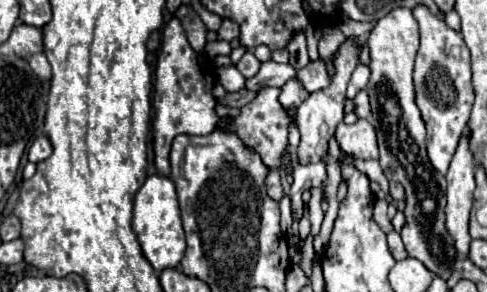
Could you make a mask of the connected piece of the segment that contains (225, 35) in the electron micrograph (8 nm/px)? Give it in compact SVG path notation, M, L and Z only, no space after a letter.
M224 20L222 26L220 26L220 30L218 30L218 40L232 42L232 40L236 40L238 36L240 36L240 28L238 28L238 24L232 22L232 20Z

